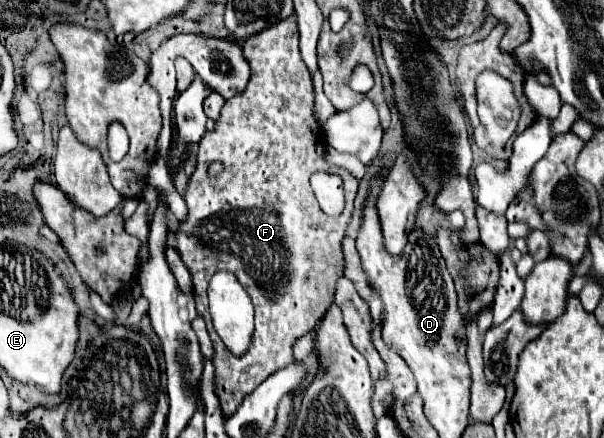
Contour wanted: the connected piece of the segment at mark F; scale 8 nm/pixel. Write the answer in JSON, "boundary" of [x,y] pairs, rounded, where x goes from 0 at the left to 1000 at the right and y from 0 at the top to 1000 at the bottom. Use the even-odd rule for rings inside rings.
{"boundary":[[[478,37],[425,82],[416,82],[399,100],[402,128],[416,151],[416,178],[406,205],[396,219],[386,219],[373,233],[366,269],[356,283],[353,301],[343,301],[329,324],[326,384],[310,420],[306,461],[313,475],[310,507],[300,511],[300,534],[293,534],[296,580],[320,630],[320,676],[326,694],[326,717],[343,735],[343,758],[356,790],[356,877],[359,904],[366,913],[369,945],[386,945],[399,913],[439,863],[459,845],[488,826],[482,790],[492,772],[522,753],[541,703],[551,694],[555,648],[568,630],[571,589],[565,553],[571,543],[575,511],[586,482],[586,459],[593,438],[593,411],[568,384],[558,393],[570,416],[571,468],[561,493],[541,493],[528,479],[525,457],[505,457],[505,438],[518,438],[512,406],[522,388],[538,388],[538,315],[535,297],[522,269],[518,251],[518,187],[515,169],[495,123],[495,73],[492,37]],[[353,370],[369,374],[363,402],[346,397]],[[356,616],[379,616],[399,635],[399,653],[412,667],[412,680],[422,699],[422,776],[419,799],[409,813],[386,813],[359,758],[353,753],[346,699],[343,699],[343,648]],[[439,653],[462,658],[462,667],[445,680],[435,662]]]}

